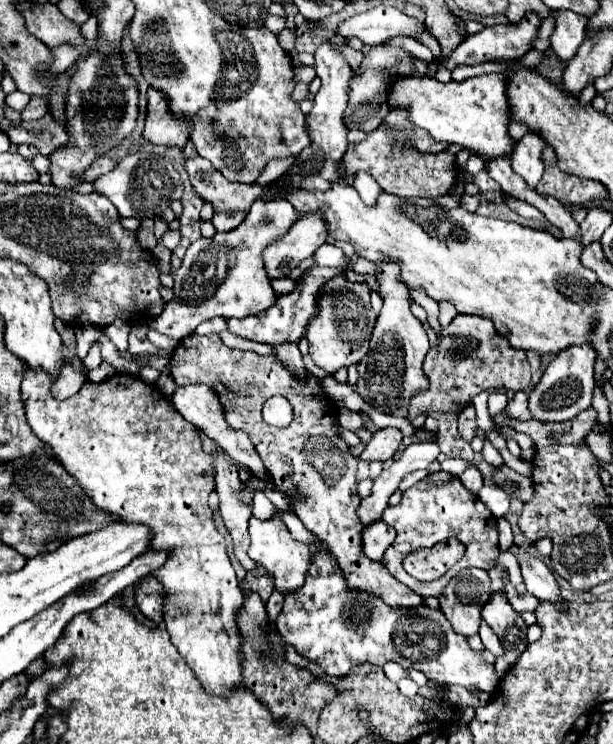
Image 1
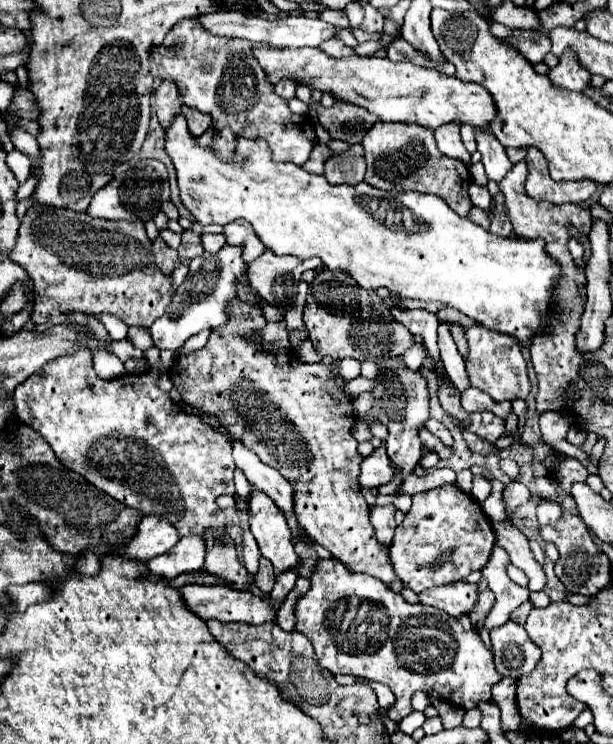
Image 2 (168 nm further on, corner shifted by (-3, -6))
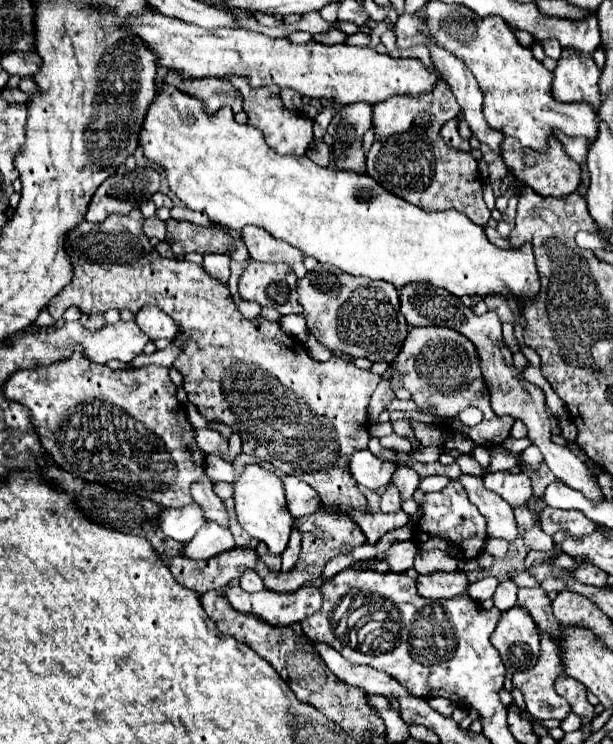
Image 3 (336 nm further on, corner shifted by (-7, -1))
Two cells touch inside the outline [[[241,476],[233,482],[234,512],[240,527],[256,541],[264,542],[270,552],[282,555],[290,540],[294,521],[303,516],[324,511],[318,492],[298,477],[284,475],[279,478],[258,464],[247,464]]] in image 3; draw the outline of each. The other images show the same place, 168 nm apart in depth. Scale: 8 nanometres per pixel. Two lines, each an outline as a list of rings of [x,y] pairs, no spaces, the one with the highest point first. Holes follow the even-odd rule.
[[[247,464],[241,476],[233,482],[234,512],[240,527],[256,541],[264,542],[270,552],[282,555],[294,528],[294,518],[286,504],[282,477],[275,476],[258,464]]]
[[[282,474],[286,504],[294,520],[324,511],[318,492],[298,477]]]

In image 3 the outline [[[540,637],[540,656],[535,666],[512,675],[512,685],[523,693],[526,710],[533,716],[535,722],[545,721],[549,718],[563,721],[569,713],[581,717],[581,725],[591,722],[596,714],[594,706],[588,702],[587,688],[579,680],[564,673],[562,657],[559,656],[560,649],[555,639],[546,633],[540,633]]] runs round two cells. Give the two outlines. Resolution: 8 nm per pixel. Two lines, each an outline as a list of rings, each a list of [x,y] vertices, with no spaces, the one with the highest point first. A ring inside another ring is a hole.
[[[540,633],[540,637],[541,648],[538,661],[536,661],[535,666],[529,670],[514,673],[512,675],[512,685],[523,693],[525,705],[527,706],[526,710],[533,716],[535,722],[540,720],[545,721],[549,718],[563,721],[564,718],[571,713],[571,707],[567,703],[567,700],[562,698],[554,687],[556,677],[559,677],[564,673],[562,657],[559,656],[560,649],[552,636],[549,636],[546,633]]]
[[[563,673],[556,677],[555,690],[567,700],[571,707],[571,713],[581,717],[581,725],[587,724],[595,718],[595,708],[589,704],[586,692],[587,688],[579,680]]]

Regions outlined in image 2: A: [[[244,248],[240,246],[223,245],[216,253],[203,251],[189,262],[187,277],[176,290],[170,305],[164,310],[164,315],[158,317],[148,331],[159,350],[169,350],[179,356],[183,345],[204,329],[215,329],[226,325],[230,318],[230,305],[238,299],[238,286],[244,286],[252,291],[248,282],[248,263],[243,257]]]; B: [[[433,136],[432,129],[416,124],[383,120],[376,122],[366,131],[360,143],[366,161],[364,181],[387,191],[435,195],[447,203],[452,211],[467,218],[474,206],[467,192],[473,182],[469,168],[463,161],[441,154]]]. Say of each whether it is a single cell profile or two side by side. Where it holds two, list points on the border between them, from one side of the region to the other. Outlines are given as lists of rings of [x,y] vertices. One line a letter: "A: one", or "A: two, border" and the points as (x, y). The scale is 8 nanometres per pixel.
A: one
B: one

